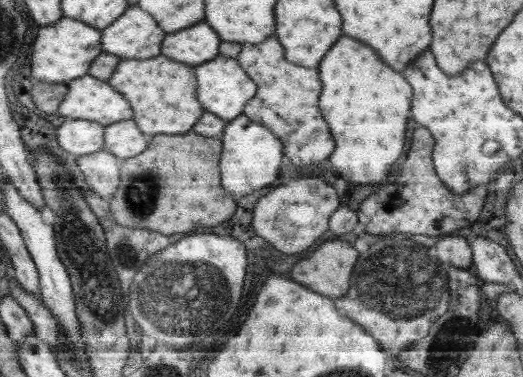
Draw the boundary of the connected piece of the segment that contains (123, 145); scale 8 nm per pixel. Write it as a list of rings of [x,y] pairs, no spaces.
[[[134,118],[109,125],[106,130],[105,150],[115,153],[121,160],[143,154],[151,144]]]

